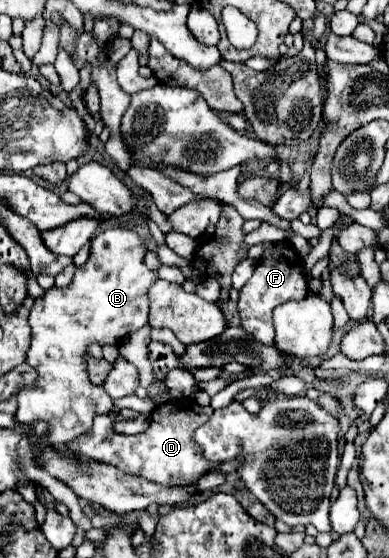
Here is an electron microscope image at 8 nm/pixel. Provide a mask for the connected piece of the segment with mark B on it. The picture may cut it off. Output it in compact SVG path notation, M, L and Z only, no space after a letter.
M111 228L93 238L91 254L83 266L77 266L73 282L67 288L53 286L41 298L35 298L29 314L31 344L25 362L37 370L37 380L19 394L17 422L49 422L49 438L65 446L85 434L97 414L111 410L113 400L101 388L91 384L87 374L89 344L121 344L127 334L137 332L149 320L149 286L157 272L145 266L147 246L143 238L127 228Z

